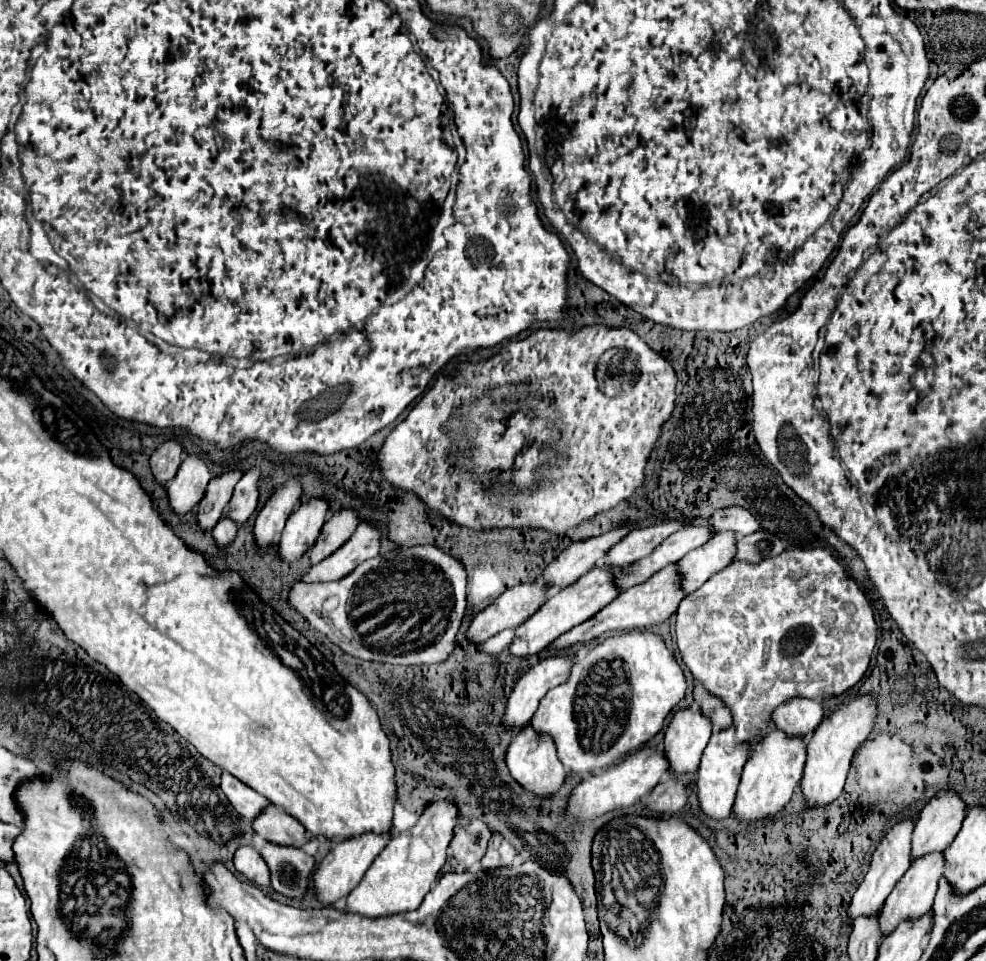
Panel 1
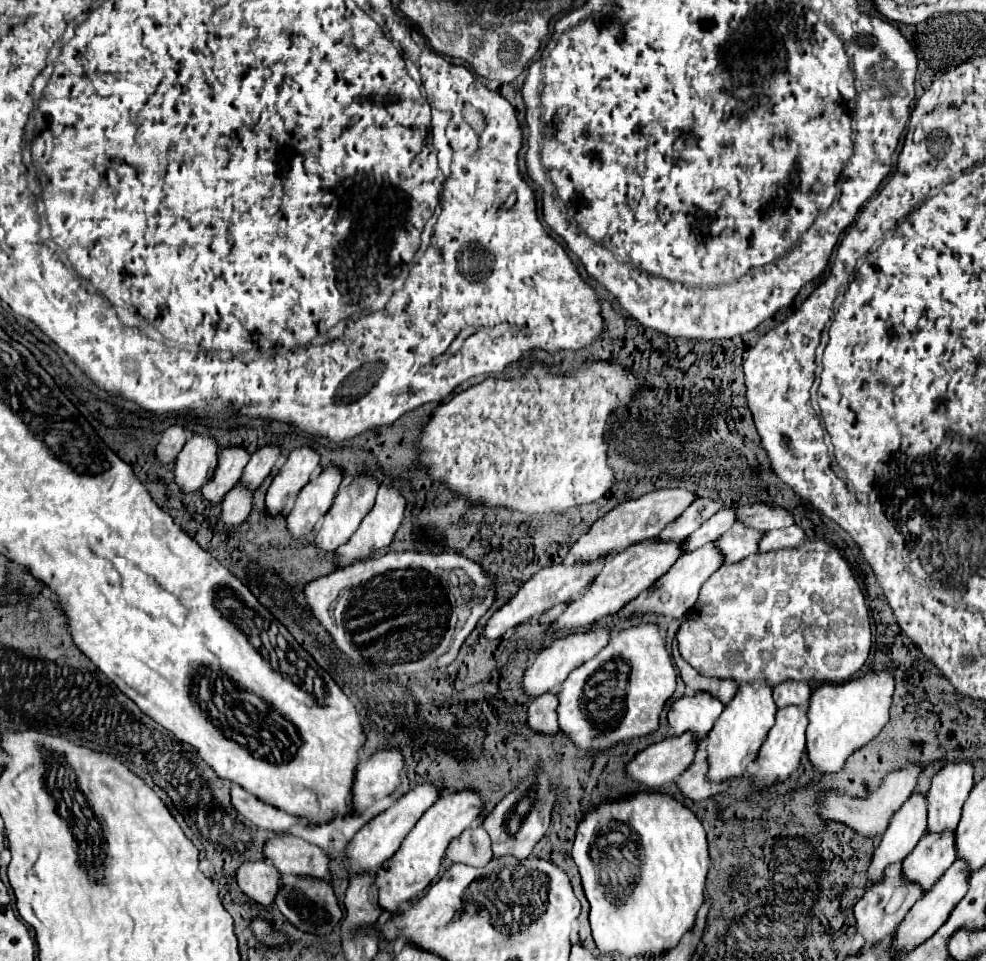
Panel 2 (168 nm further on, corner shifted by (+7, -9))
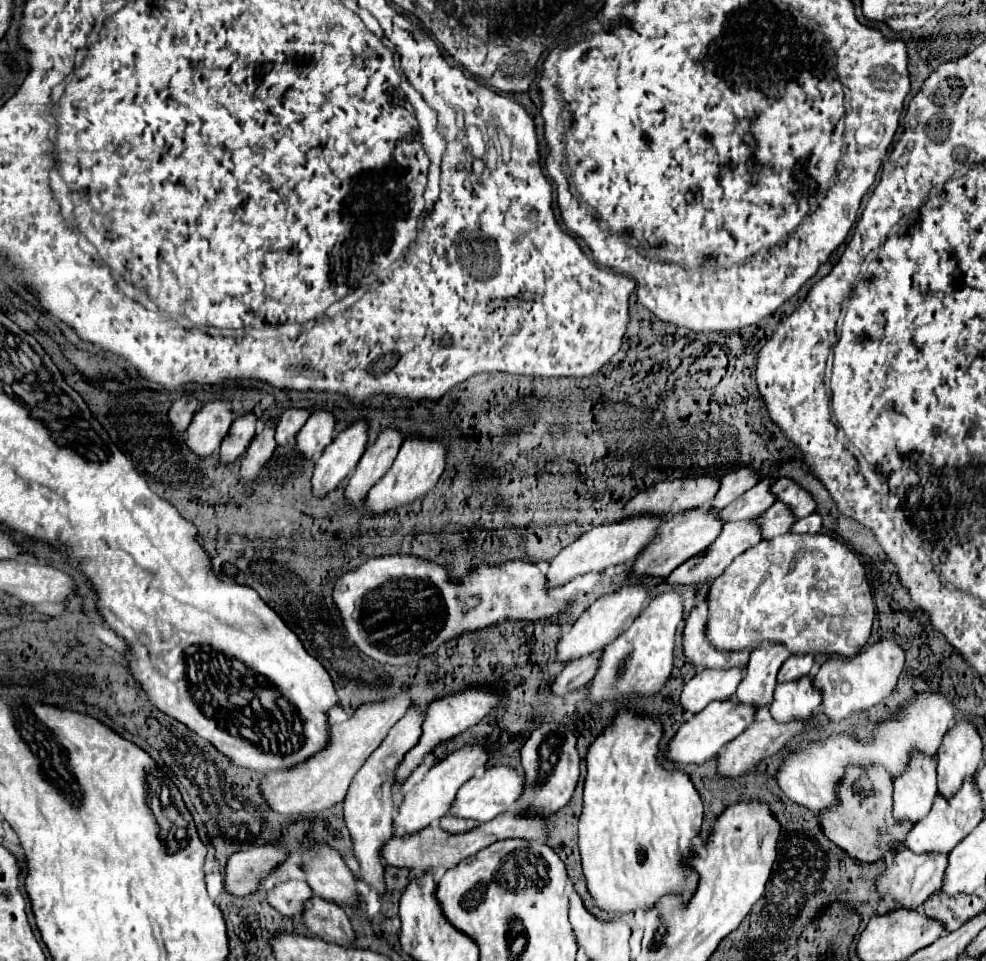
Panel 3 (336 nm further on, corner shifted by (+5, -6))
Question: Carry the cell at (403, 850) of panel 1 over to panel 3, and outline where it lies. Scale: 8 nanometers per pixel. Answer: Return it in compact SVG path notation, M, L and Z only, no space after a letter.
M488 767L484 773L472 777L470 781L466 781L460 787L460 791L456 793L456 799L450 805L448 815L486 823L486 821L494 819L496 815L512 809L522 793L522 787L524 787L524 777L520 771L516 771L512 767Z

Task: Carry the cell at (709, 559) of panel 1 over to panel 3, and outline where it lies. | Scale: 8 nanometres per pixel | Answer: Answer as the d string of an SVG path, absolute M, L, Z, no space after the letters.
M774 503L772 507L768 507L768 511L764 511L764 515L758 515L756 525L760 527L762 539L774 539L778 535L788 533L790 525L796 521L790 513L788 507L784 507L784 503Z

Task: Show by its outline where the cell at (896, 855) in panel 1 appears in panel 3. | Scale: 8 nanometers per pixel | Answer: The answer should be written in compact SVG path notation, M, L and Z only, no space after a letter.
M914 753L906 771L894 779L894 819L918 823L932 809L936 793L936 761Z

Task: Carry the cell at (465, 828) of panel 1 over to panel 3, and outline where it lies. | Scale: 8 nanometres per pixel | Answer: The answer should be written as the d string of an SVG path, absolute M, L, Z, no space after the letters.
M442 817L440 819L440 827L446 829L448 833L466 833L470 829L476 829L480 823L476 821L466 821L466 819L456 819L456 817Z

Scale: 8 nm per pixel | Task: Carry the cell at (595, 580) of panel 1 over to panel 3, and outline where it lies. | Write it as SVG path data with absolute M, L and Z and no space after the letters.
M700 509L682 511L672 519L666 519L660 525L660 531L656 531L656 537L630 565L628 577L668 577L678 565L688 561L692 555L704 551L720 535L720 529L722 529L722 523L716 519L716 513L700 511Z

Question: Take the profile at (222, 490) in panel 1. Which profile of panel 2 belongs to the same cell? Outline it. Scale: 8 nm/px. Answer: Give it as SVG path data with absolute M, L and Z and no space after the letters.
M244 446L224 448L220 452L218 466L216 466L210 482L206 482L206 486L202 486L202 496L210 504L220 504L222 498L226 496L226 492L230 488L234 488L236 482L240 480L242 470L244 470L248 460L250 460L250 454Z

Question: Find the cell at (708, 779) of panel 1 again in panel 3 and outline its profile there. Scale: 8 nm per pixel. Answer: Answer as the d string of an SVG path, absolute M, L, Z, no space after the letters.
M782 645L754 649L734 699L740 705L754 707L754 711L760 711L760 707L770 707L776 689L776 675L788 657L790 653Z

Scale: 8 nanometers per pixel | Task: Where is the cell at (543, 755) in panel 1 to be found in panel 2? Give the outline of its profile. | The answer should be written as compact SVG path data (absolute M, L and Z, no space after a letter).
M558 692L536 696L528 706L528 726L542 734L558 732Z

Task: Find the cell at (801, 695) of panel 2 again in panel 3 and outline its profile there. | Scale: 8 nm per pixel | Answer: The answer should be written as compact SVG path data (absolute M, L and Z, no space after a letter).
M794 655L794 657L788 657L786 663L782 665L780 673L778 673L778 683L786 683L786 681L808 677L812 665L814 665L814 657L812 655Z

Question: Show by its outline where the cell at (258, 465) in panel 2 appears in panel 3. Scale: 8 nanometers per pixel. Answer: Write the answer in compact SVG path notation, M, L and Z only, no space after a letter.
M288 409L282 413L278 425L276 425L276 447L282 447L286 443L292 443L296 433L302 429L302 425L308 419L308 411L306 409Z

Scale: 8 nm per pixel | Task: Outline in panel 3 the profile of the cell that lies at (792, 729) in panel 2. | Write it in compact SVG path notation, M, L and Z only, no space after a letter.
M804 677L792 683L778 683L774 691L774 701L770 705L770 715L778 723L800 721L808 723L816 709L820 707L820 693L812 687L812 679Z

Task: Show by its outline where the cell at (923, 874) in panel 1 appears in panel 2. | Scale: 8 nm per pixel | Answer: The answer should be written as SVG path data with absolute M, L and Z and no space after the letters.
M928 832L920 838L914 850L904 860L906 880L922 882L924 890L942 876L942 872L956 860L956 846L954 846L954 832Z

